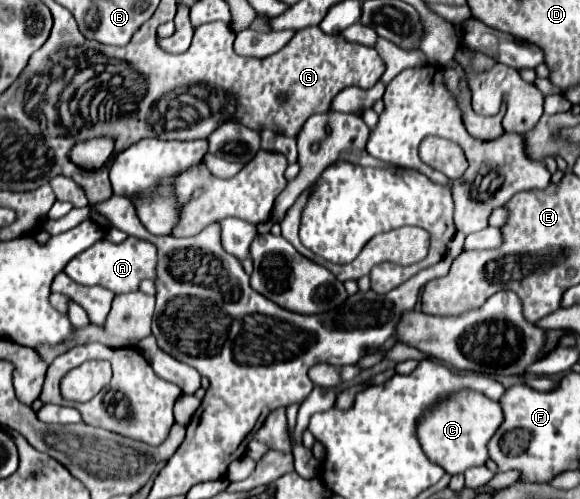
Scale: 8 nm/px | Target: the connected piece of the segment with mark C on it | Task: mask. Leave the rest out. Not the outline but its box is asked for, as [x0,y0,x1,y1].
[418,393,504,475]

